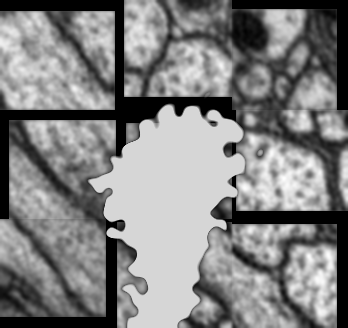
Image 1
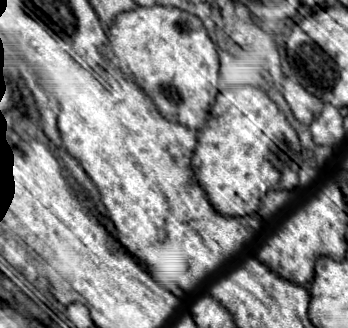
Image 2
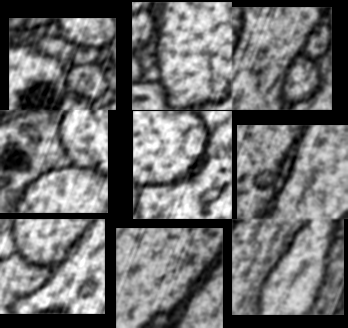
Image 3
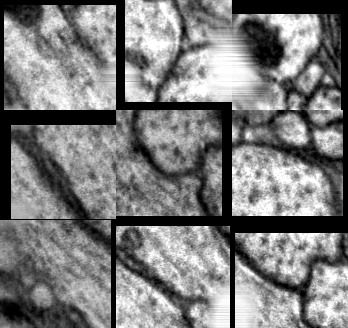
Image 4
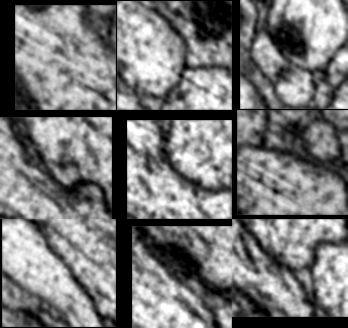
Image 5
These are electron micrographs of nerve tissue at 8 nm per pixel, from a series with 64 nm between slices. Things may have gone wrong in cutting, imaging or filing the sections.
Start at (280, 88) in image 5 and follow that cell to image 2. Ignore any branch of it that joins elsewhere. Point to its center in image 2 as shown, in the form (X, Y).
(329, 130)

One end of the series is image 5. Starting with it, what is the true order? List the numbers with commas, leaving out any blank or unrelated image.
5, 1, 3, 4, 2

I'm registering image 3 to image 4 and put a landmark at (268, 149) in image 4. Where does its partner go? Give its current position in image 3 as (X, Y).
(160, 50)

